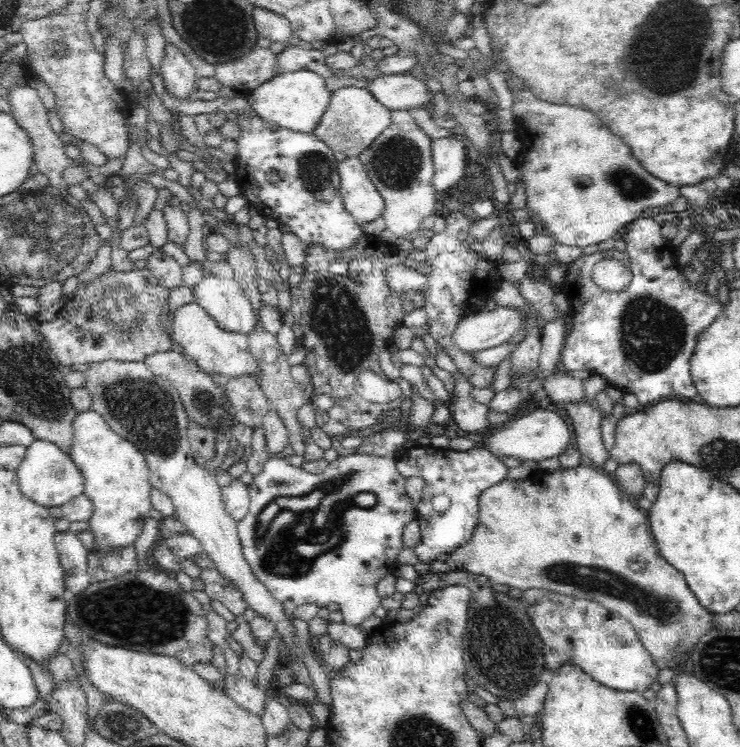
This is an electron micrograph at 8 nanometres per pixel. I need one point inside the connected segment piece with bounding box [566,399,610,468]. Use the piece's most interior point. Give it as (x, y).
(586, 419)

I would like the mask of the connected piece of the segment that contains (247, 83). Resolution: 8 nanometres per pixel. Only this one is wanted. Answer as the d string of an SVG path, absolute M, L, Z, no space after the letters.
M254 46L248 54L236 62L215 66L213 78L220 85L239 92L241 89L254 90L276 76L276 55L269 48Z

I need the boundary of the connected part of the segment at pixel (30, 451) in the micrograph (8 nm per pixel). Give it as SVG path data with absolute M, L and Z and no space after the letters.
M32 441L32 444L26 449L18 470L15 471L22 495L47 509L66 505L66 502L84 493L85 481L82 471L76 466L70 455L52 442Z

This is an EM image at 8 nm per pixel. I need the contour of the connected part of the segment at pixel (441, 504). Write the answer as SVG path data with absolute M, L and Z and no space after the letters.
M429 445L412 446L396 459L397 469L406 479L422 477L426 483L417 505L421 527L420 543L414 547L418 561L432 563L440 554L452 553L467 544L479 519L479 498L492 486L505 480L508 467L492 451L475 446L467 451L437 449Z

